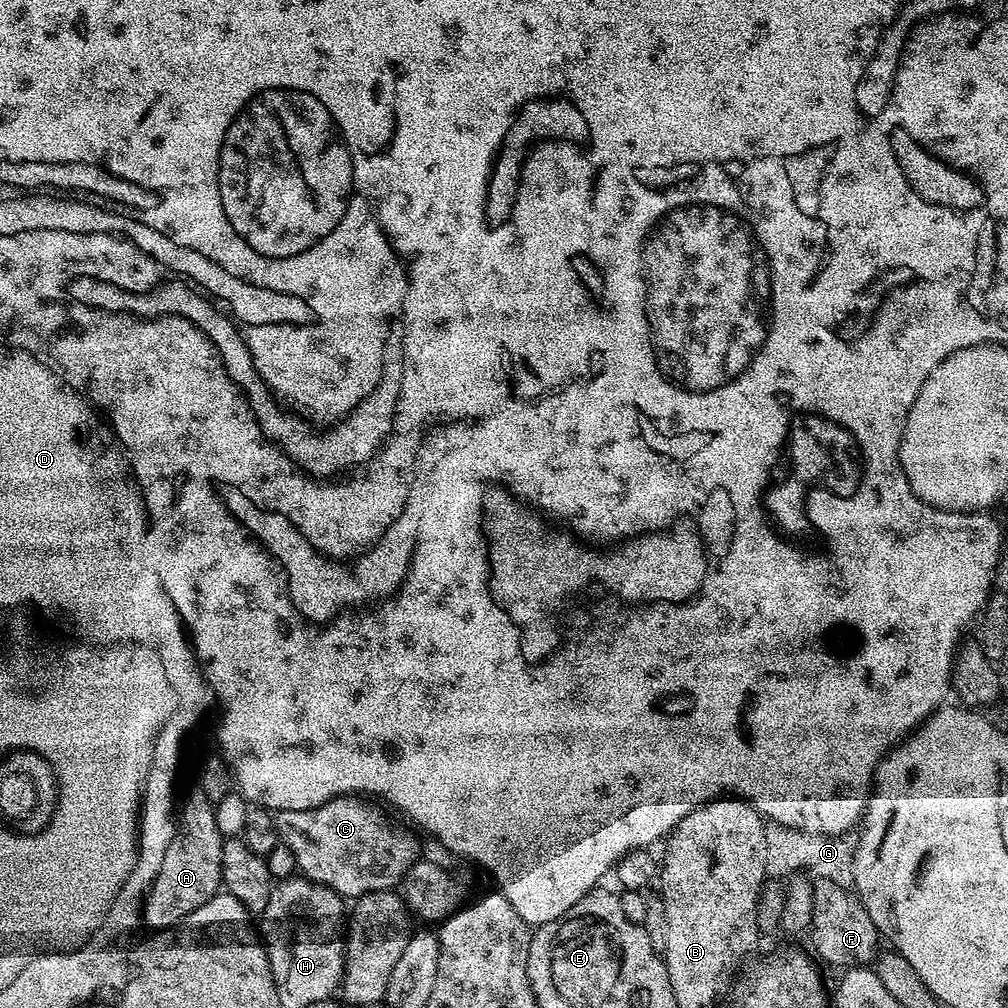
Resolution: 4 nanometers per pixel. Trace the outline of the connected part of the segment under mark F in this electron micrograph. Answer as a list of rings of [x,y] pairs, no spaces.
[[[820,884],[816,889],[816,910],[814,911],[816,928],[816,953],[821,961],[833,964],[839,970],[868,966],[877,959],[876,943],[881,943],[882,937],[877,932],[870,914],[861,907],[855,907],[847,901],[844,893],[832,884]]]

